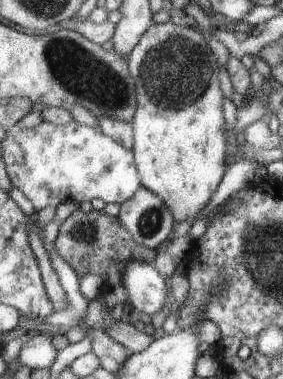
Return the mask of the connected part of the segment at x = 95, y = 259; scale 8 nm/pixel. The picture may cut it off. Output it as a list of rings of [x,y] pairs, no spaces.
[[[78,209],[67,216],[58,230],[55,247],[58,254],[75,270],[77,276],[97,274],[106,283],[109,278],[109,268],[113,264],[117,265],[122,274],[124,266],[127,266],[131,260],[145,260],[153,263],[157,259],[155,250],[143,248],[135,242],[131,231],[123,226],[118,216],[95,209],[90,212]]]

